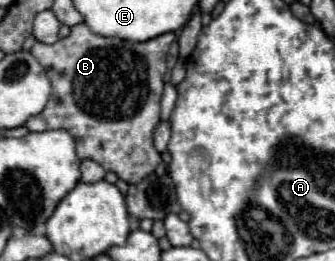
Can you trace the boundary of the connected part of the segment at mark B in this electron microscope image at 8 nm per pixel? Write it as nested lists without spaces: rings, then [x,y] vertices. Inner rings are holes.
[[[79,23],[71,29],[69,37],[59,39],[53,45],[35,43],[31,53],[35,59],[45,67],[47,77],[51,79],[51,99],[45,109],[31,117],[25,127],[29,131],[47,131],[47,129],[63,129],[73,135],[77,145],[79,159],[97,161],[105,171],[113,171],[119,179],[127,181],[129,185],[139,183],[147,175],[155,173],[157,165],[161,163],[161,153],[153,145],[153,133],[159,125],[159,101],[163,95],[163,75],[167,71],[167,51],[169,45],[175,41],[173,33],[159,35],[145,43],[131,43],[111,37],[101,37],[89,31],[85,23]]]

